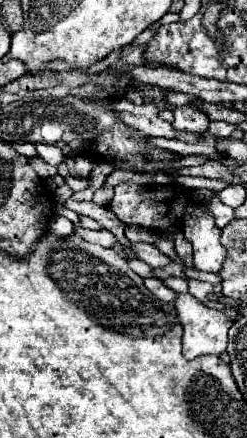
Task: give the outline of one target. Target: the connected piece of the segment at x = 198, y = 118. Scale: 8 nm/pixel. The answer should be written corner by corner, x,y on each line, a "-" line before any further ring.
185,105
183,107
173,107
173,127
175,129
185,129
185,131
195,131
195,133
205,133
209,127
209,119
205,113
201,113
197,107

